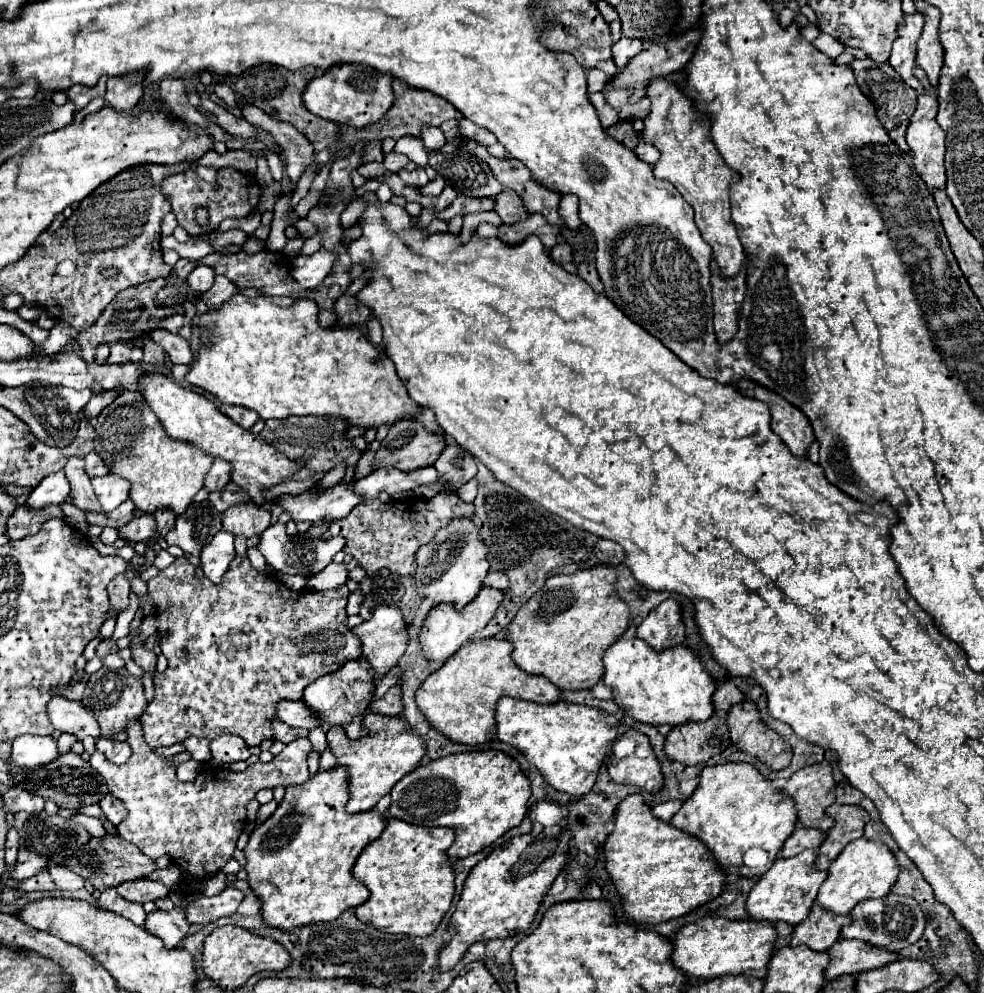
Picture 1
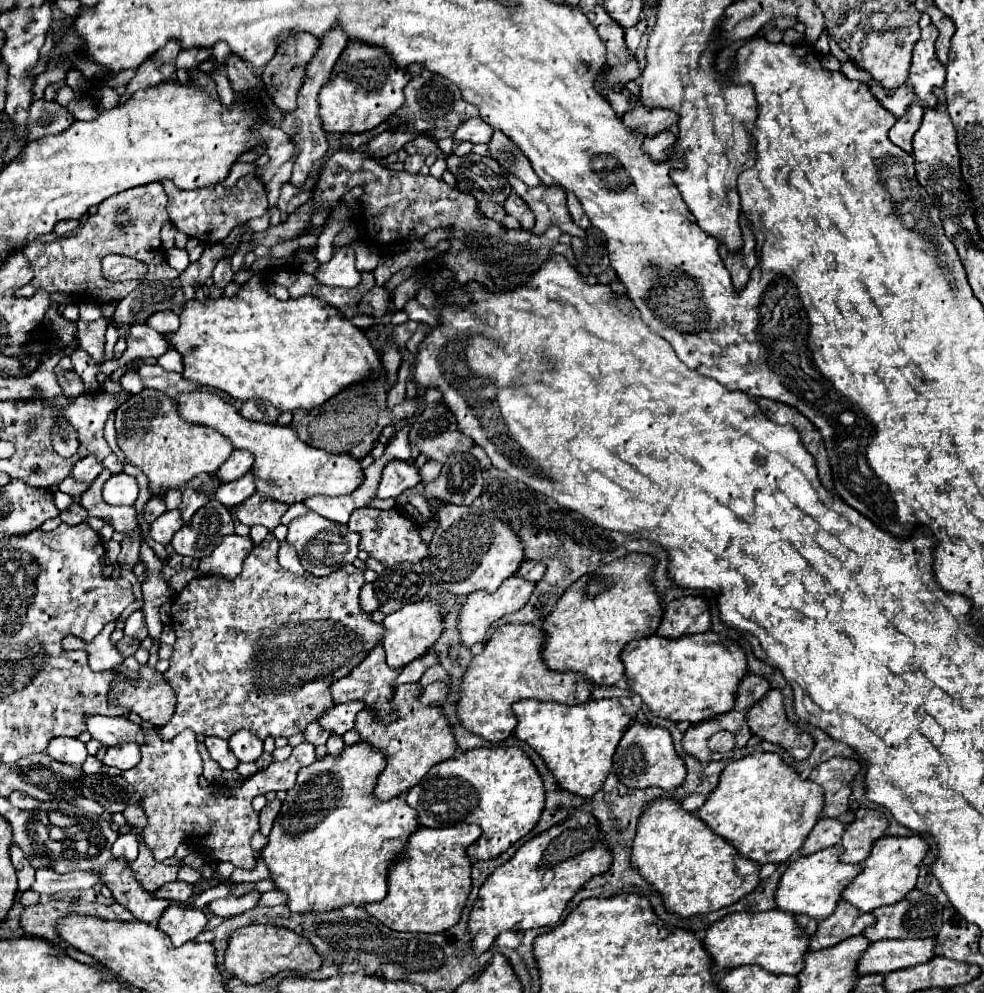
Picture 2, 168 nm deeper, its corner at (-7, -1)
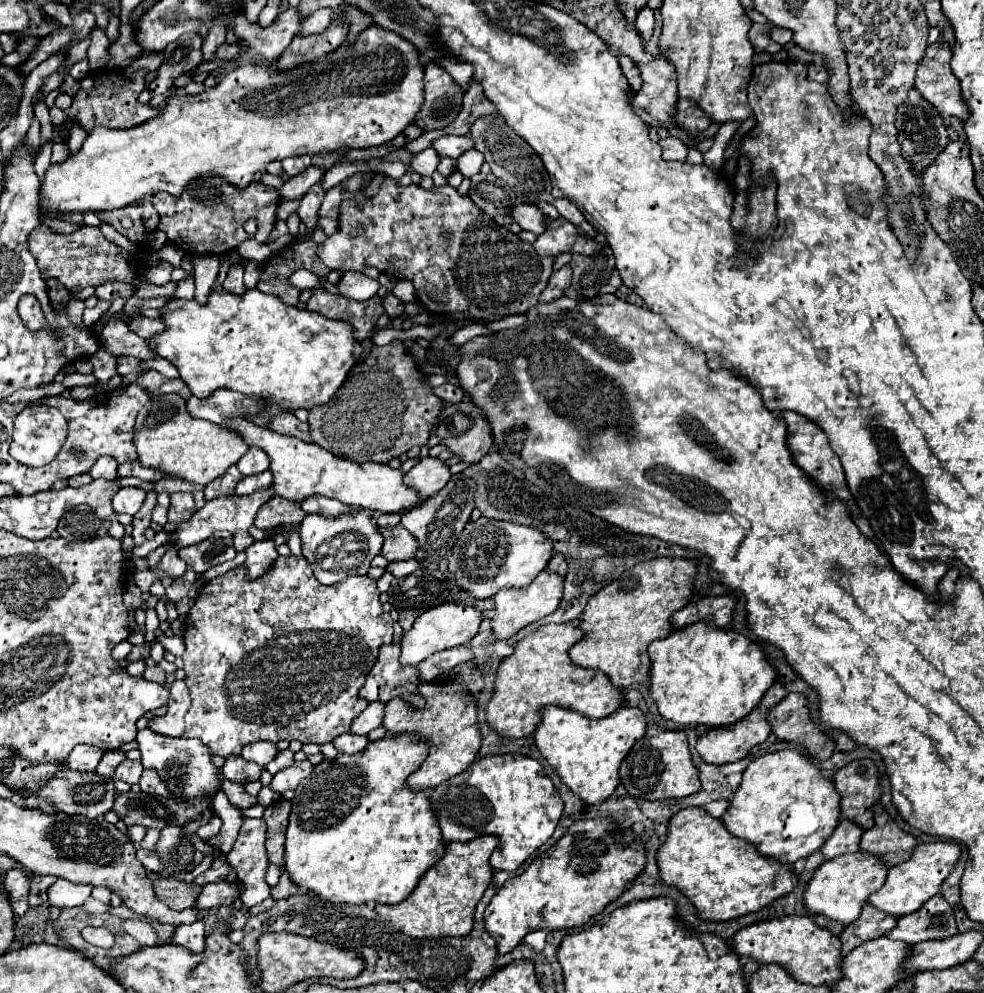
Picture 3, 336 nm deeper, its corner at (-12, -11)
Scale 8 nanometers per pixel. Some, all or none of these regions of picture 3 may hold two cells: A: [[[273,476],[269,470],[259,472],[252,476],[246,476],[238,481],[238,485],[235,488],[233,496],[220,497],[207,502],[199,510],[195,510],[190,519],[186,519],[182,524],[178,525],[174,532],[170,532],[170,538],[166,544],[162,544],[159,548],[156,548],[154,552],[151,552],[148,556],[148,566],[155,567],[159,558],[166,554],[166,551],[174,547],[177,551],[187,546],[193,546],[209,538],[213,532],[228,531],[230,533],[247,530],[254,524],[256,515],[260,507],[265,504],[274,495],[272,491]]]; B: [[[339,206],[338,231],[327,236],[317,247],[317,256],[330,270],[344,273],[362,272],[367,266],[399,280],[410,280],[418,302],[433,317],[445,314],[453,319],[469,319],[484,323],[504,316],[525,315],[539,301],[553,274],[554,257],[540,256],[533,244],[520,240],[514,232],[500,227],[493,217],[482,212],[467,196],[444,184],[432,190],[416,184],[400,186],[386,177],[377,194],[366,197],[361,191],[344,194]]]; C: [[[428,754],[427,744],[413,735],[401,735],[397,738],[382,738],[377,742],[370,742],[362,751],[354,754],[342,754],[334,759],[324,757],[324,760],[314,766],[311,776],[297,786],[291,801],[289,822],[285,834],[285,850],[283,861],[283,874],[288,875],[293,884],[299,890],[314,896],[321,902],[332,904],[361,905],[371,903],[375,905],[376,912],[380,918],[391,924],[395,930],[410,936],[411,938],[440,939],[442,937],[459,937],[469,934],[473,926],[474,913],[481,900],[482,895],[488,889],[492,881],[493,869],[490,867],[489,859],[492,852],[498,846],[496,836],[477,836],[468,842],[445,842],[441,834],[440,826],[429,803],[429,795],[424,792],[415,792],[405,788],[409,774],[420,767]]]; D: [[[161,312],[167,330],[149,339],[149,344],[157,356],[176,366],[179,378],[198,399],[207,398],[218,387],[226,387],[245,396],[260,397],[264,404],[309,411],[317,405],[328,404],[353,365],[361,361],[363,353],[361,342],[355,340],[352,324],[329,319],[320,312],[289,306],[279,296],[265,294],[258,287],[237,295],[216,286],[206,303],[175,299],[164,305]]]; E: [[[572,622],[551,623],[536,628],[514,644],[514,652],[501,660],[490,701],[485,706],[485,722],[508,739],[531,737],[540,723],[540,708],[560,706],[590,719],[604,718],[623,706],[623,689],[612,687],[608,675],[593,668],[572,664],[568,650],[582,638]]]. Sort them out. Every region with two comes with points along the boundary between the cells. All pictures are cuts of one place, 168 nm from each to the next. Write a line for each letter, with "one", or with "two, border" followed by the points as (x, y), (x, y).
A: two, border (271, 487), (259, 489), (250, 495), (234, 495)
B: one
C: two, border (446, 842), (442, 855), (421, 876), (416, 886), (401, 902), (375, 905)
D: one
E: one

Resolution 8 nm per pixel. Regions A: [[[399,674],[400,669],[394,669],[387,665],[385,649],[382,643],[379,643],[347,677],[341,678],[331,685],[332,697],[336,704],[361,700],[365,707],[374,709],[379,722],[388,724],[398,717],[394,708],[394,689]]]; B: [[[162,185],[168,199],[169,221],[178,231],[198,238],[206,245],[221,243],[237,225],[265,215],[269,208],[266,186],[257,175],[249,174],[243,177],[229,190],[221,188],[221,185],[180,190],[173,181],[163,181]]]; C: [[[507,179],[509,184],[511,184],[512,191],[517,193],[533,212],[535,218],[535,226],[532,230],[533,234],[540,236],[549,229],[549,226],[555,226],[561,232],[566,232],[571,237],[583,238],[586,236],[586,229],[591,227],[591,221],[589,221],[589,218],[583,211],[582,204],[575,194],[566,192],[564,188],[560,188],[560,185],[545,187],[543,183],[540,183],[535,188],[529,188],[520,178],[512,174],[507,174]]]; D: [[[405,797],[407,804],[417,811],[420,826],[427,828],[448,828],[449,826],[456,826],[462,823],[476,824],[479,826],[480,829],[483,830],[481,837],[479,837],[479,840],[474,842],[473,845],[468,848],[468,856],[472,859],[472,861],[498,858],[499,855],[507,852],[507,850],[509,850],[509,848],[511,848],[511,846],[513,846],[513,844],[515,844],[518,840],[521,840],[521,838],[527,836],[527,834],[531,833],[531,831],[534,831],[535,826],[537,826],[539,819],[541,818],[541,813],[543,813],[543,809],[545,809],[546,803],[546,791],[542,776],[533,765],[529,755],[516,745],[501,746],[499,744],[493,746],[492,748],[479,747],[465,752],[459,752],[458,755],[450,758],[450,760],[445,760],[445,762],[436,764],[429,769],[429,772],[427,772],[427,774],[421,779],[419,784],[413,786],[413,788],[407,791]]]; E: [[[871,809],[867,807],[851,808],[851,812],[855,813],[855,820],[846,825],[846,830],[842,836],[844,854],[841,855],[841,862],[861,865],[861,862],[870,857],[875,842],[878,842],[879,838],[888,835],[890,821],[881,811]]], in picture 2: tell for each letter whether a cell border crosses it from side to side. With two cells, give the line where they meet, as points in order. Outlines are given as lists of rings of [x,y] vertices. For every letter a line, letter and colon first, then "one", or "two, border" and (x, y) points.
A: one
B: one
C: two, border (566, 192), (566, 206), (571, 218), (585, 229)
D: one
E: one

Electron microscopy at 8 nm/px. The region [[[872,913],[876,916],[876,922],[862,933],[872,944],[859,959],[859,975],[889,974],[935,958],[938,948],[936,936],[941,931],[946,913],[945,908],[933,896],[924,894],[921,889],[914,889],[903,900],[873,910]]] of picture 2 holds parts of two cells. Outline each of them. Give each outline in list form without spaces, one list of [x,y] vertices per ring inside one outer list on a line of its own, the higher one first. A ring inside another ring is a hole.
[[[921,889],[911,890],[906,898],[900,900],[894,905],[887,905],[872,911],[876,916],[876,922],[862,933],[865,938],[872,942],[878,942],[883,939],[936,939],[942,928],[942,922],[946,918],[945,908],[931,896],[924,894]]]
[[[932,938],[883,939],[872,942],[859,959],[858,974],[889,974],[918,966],[935,958],[937,948],[938,942]]]

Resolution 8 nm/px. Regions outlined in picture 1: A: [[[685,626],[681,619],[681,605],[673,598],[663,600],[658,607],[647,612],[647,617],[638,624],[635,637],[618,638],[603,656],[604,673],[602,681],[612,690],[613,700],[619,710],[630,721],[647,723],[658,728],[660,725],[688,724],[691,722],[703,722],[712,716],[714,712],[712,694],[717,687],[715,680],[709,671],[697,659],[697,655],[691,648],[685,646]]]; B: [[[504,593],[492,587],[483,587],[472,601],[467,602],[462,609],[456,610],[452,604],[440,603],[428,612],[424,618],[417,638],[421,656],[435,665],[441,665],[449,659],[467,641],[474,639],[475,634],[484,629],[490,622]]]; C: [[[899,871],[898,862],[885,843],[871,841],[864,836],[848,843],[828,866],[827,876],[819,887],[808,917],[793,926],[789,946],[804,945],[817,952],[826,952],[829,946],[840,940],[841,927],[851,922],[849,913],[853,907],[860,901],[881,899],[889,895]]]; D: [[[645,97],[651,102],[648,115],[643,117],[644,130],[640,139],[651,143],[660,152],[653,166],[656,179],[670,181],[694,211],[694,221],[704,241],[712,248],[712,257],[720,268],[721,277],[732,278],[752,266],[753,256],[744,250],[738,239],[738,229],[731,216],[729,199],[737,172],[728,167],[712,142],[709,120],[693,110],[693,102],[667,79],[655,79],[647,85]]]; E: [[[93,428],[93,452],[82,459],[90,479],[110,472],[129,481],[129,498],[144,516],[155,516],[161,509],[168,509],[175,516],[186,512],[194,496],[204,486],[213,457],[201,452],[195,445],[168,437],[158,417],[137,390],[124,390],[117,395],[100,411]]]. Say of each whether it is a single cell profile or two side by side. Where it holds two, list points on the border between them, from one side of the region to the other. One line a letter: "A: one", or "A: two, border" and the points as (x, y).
A: two, border (635, 637), (637, 636), (657, 651), (682, 644)
B: one
C: two, border (815, 904), (819, 904), (828, 911), (836, 912), (840, 915), (848, 915)
D: one
E: two, border (93, 452), (100, 457), (109, 471)

